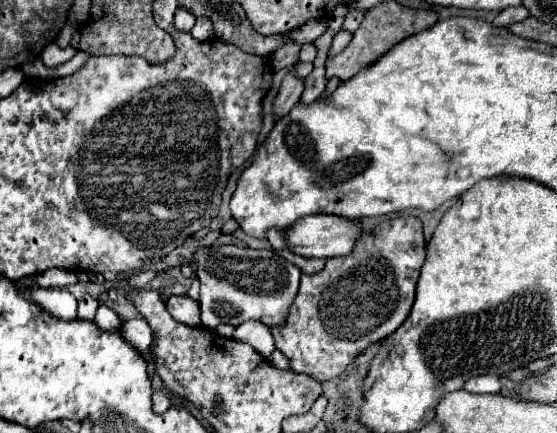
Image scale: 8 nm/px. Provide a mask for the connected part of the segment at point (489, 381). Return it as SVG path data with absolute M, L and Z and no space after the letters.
M479 375L471 377L467 385L463 387L469 393L499 393L499 377L497 375Z

